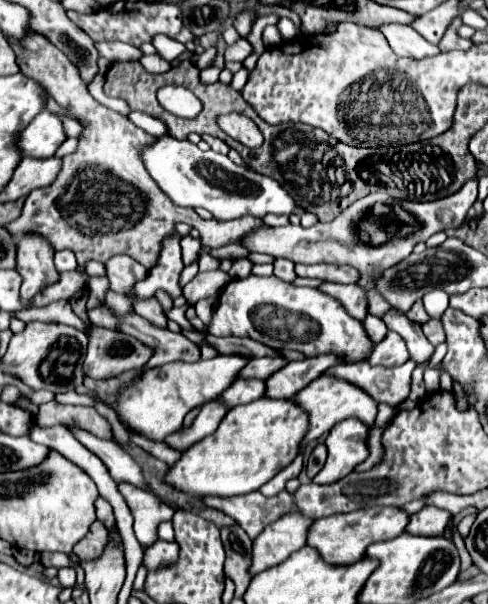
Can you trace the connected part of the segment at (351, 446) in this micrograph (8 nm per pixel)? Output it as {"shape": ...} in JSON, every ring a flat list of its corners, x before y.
{"shape":[[348,418,338,422,326,438,328,458,324,468,314,476,316,484,332,484,354,470,356,464,364,462,370,454,368,450,370,426,358,422,358,418]]}

